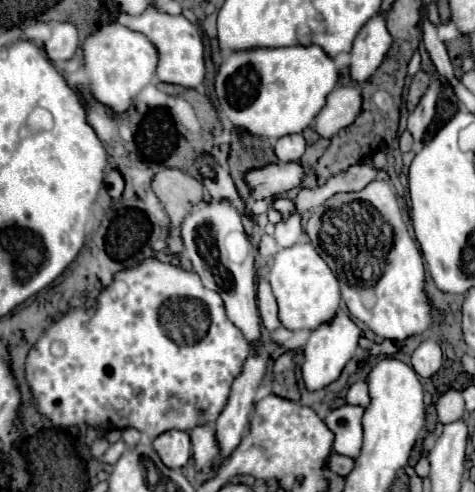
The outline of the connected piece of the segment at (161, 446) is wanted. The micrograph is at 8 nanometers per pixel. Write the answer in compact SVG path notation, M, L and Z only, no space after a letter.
M169 430L153 440L153 450L167 468L183 468L191 456L191 440L187 432Z

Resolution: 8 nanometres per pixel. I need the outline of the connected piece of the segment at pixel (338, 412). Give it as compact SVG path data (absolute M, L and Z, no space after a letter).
M345 404L341 408L335 408L325 418L325 424L335 434L333 450L337 454L357 458L361 452L361 416L365 408L363 406L351 406Z

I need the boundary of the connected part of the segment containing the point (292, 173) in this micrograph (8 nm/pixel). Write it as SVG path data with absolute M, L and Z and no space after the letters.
M279 162L245 172L245 184L251 190L251 200L275 198L291 188L297 188L305 176L301 162Z

